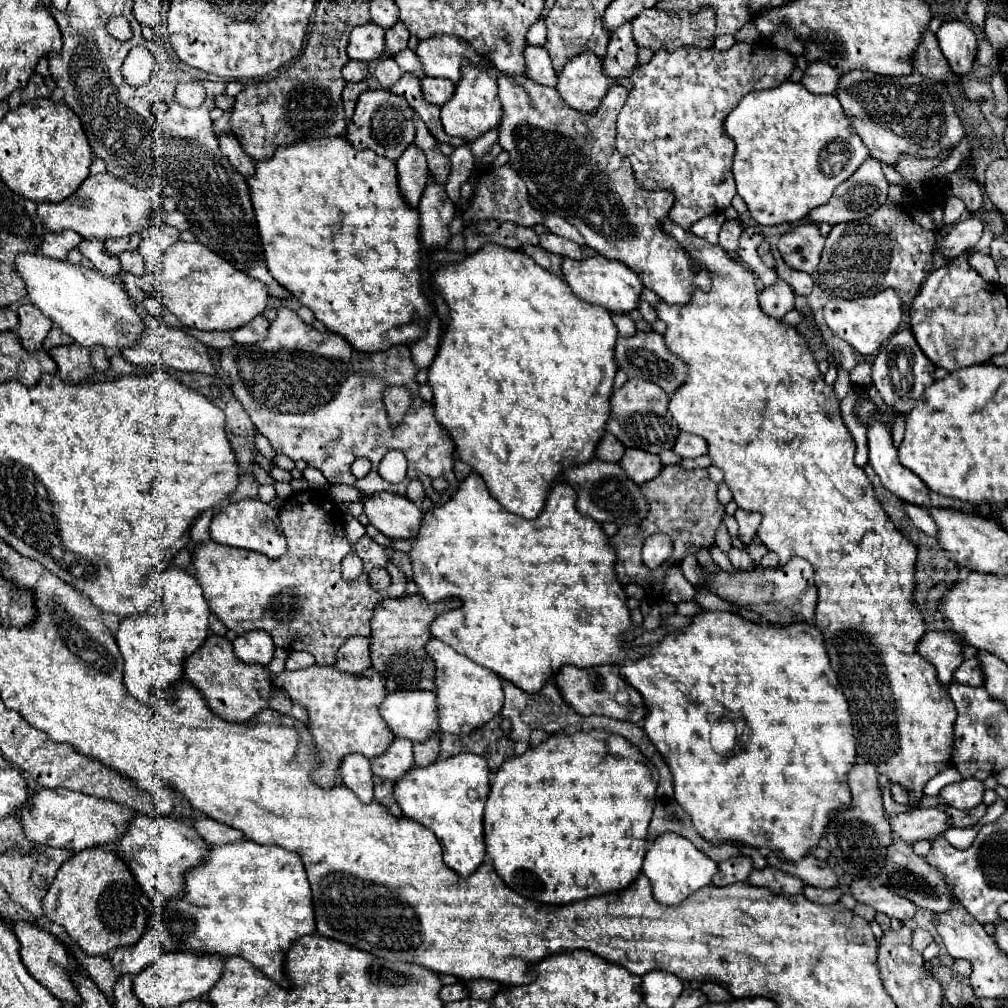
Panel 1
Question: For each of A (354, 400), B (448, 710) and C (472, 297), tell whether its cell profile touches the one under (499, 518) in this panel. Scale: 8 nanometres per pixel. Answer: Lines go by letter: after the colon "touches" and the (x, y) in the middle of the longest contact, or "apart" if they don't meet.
A: touches (450, 497)
B: touches (468, 657)
C: touches (509, 510)

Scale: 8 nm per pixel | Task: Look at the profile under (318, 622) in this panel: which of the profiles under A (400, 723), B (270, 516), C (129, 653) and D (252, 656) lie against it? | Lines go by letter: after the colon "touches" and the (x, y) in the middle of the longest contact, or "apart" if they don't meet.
A: apart
B: touches (256, 551)
C: touches (203, 593)
D: touches (262, 630)

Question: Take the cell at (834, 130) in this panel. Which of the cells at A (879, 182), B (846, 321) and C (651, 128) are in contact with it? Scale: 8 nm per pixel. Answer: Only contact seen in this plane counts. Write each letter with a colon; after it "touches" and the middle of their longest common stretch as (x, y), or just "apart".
A: touches (836, 187)
B: apart
C: touches (731, 138)

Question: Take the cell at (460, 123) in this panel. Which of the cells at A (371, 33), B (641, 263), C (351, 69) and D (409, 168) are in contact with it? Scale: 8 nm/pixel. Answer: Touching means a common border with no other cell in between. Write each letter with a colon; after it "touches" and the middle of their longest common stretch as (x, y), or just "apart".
A: apart
B: touches (498, 97)
C: apart
D: apart

